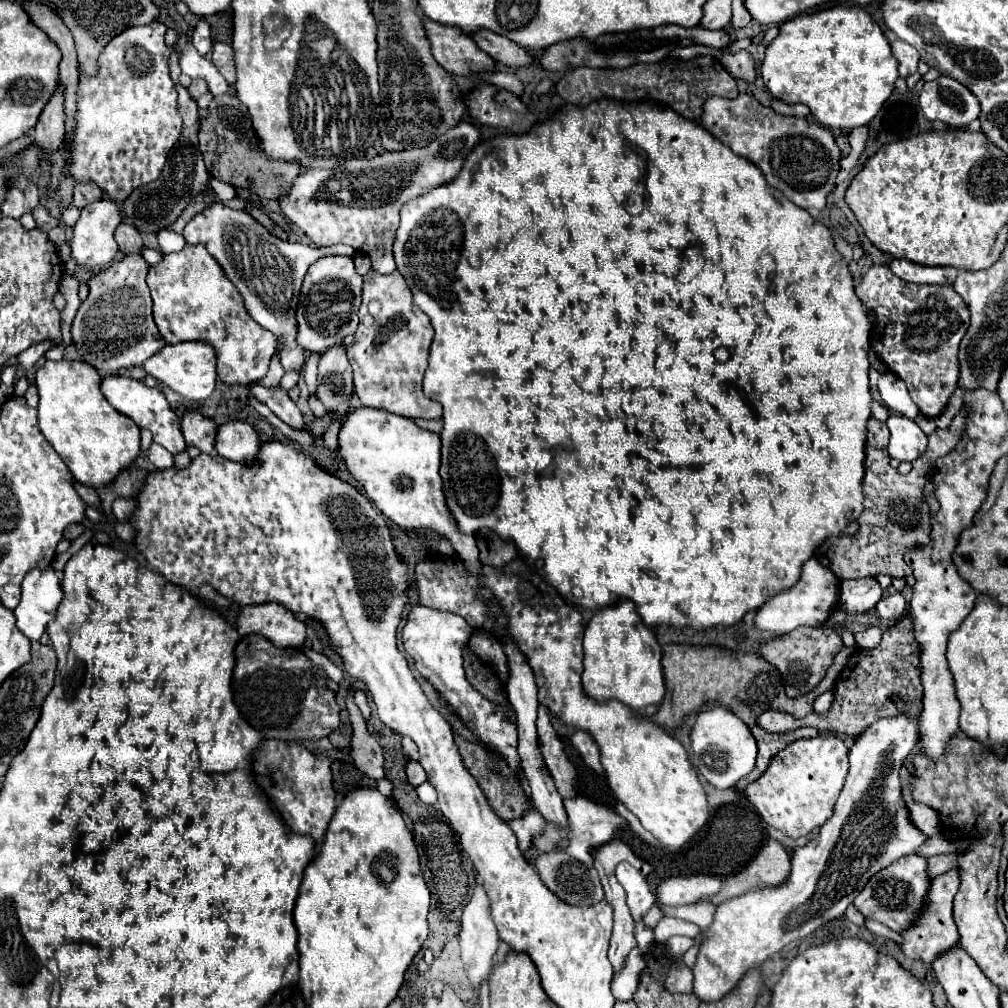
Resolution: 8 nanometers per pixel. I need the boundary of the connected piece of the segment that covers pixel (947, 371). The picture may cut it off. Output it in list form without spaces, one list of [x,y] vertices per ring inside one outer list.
[[[870,266],[856,286],[858,298],[874,314],[872,350],[900,376],[920,412],[936,418],[946,408],[950,394],[958,388],[958,346],[970,322],[964,300],[952,286],[918,286],[892,274],[888,266]]]

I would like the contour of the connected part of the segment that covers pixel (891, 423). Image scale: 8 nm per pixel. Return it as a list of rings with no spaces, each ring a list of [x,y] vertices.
[[[892,414],[888,416],[886,426],[890,430],[890,442],[886,448],[890,458],[896,458],[900,462],[914,462],[926,450],[928,438],[914,420]]]

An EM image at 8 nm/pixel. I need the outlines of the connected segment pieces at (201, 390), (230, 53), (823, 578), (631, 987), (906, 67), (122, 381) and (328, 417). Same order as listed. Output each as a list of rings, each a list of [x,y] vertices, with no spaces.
[[[180,342],[164,346],[158,354],[146,360],[144,368],[150,376],[190,400],[204,400],[216,388],[216,352],[206,342]]]
[[[214,44],[212,48],[212,62],[220,70],[220,74],[234,86],[236,82],[236,64],[234,64],[234,50],[228,44]]]
[[[816,558],[806,560],[800,580],[792,588],[776,594],[774,598],[770,598],[768,602],[764,602],[758,608],[756,628],[766,630],[766,632],[776,632],[776,634],[788,634],[794,628],[804,626],[804,624],[806,626],[824,624],[830,618],[830,614],[838,608],[836,606],[836,598],[840,596],[838,584],[840,584],[840,580],[828,568],[820,566],[820,562],[816,562]]]
[[[632,950],[624,968],[620,972],[614,972],[612,978],[612,994],[616,1000],[630,1000],[634,996],[644,966],[646,964],[640,950]]]
[[[896,40],[892,44],[892,52],[898,60],[898,74],[902,78],[908,78],[910,74],[916,74],[918,72],[918,60],[920,60],[920,54],[914,50],[914,46],[902,42],[902,40]]]
[[[106,376],[102,380],[102,394],[106,396],[106,400],[122,414],[126,414],[128,418],[132,418],[138,428],[146,428],[152,432],[152,440],[160,446],[164,446],[168,452],[178,454],[182,450],[186,450],[186,442],[180,430],[180,420],[174,414],[174,410],[170,408],[166,396],[158,390],[158,388],[150,388],[140,380],[132,380],[132,378],[124,378],[124,376]]]
[[[329,412],[322,418],[315,418],[313,423],[306,427],[306,431],[313,432],[314,436],[316,437],[322,436],[328,430],[333,418],[333,412]]]

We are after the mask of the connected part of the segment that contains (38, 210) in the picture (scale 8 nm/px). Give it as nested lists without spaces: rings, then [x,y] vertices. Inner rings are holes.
[[[36,206],[32,210],[32,216],[34,216],[34,220],[36,220],[40,230],[52,230],[52,228],[58,226],[58,218],[54,218],[44,206]]]

